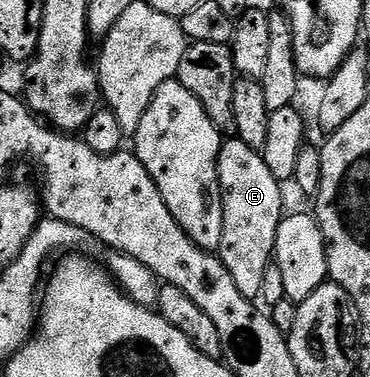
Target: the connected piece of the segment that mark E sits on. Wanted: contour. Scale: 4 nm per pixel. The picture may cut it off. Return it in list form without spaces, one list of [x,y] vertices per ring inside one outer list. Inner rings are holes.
[[[238,137],[229,138],[221,145],[218,156],[220,193],[224,195],[224,235],[218,256],[226,264],[226,272],[230,272],[238,292],[256,300],[262,292],[262,280],[266,280],[266,268],[274,262],[283,192],[274,172],[266,168],[263,153],[250,148],[250,144],[242,144]]]

